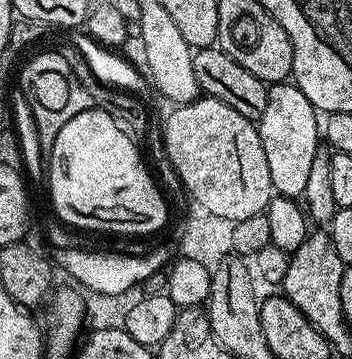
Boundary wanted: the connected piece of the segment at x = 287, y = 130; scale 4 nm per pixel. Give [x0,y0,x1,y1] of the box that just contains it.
[258,83,318,197]

